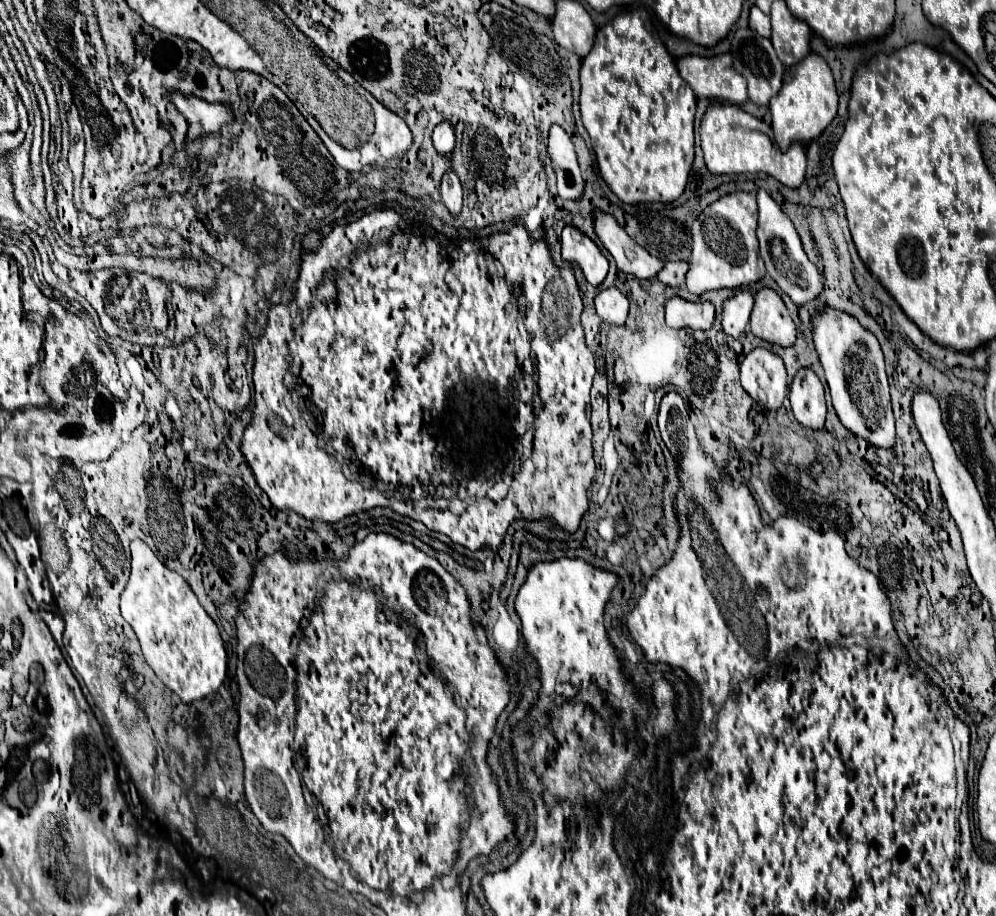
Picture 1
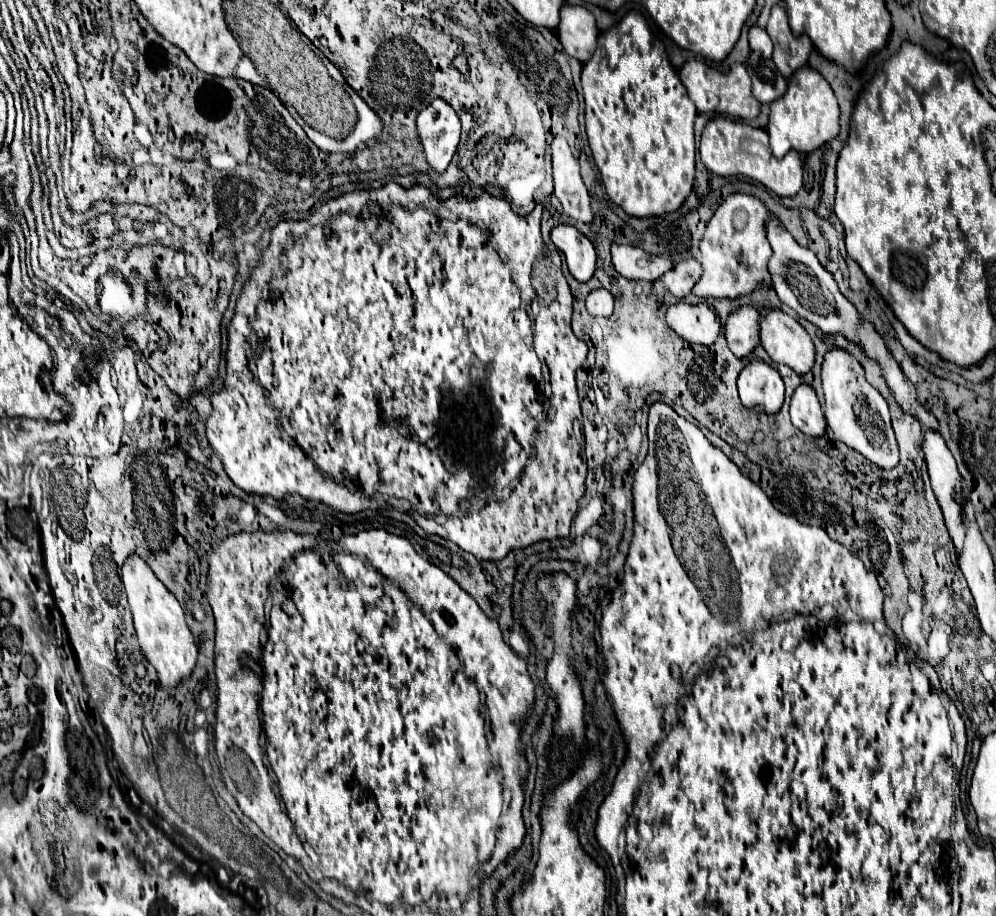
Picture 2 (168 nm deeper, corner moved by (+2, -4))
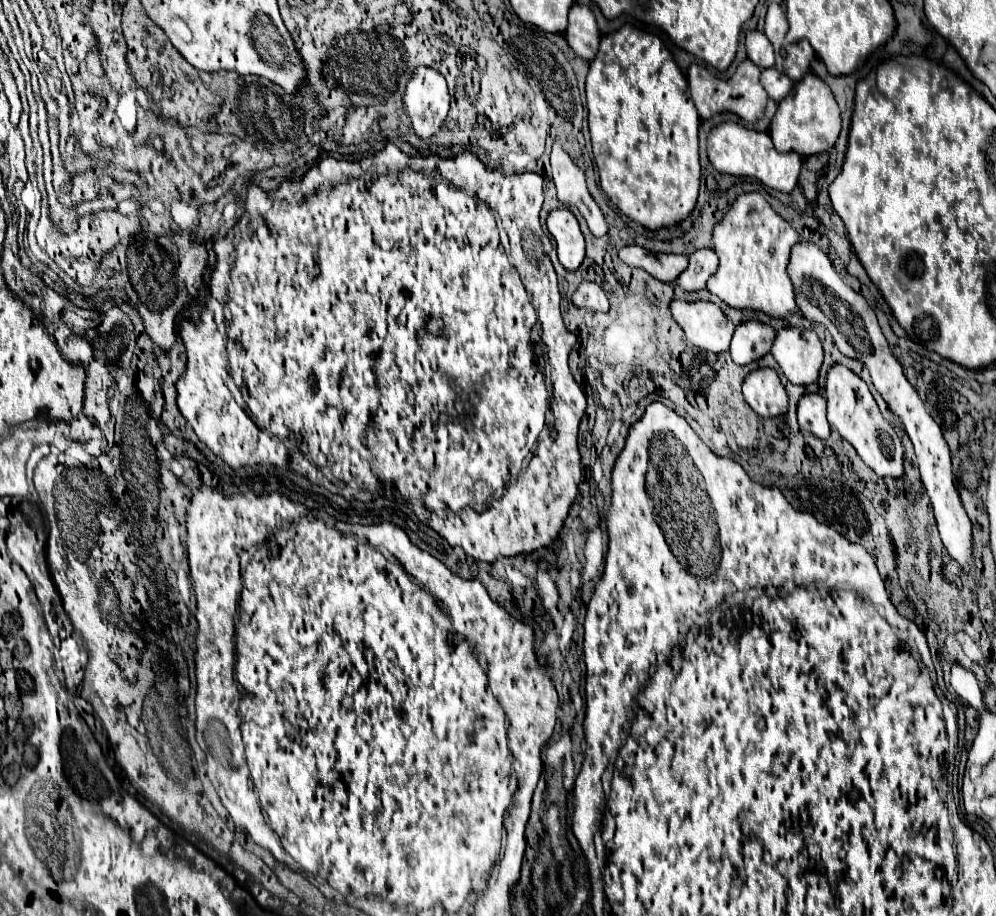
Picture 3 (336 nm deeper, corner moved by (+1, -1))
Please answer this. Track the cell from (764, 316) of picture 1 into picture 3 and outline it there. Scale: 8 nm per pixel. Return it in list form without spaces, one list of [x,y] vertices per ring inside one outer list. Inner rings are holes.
[[[784,327],[776,333],[772,351],[786,379],[794,385],[812,385],[822,367],[822,341],[810,329],[810,335],[796,327]]]

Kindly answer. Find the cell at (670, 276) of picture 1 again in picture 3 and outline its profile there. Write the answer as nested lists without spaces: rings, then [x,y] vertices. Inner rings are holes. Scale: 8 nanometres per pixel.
[[[698,249],[690,255],[690,265],[680,273],[678,285],[684,291],[702,291],[714,269],[718,269],[718,255],[712,249]]]

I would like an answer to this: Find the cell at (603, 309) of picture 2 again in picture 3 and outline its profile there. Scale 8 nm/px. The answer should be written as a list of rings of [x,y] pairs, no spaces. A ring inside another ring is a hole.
[[[582,281],[578,285],[578,289],[572,293],[572,303],[576,307],[586,307],[592,311],[602,311],[602,313],[606,313],[610,307],[608,297],[602,291],[602,287],[596,283],[590,283],[590,281]]]

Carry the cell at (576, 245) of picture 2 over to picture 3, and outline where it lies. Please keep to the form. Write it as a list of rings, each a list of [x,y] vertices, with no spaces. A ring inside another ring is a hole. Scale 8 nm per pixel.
[[[554,209],[548,213],[546,227],[556,241],[558,261],[564,269],[576,271],[584,259],[584,235],[570,209]]]

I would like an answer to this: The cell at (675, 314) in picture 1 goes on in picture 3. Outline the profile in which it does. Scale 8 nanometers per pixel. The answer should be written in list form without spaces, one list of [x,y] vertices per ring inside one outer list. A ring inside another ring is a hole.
[[[676,299],[672,301],[670,309],[674,321],[682,327],[692,345],[716,355],[728,351],[736,325],[722,313],[722,309],[716,303],[688,303]]]

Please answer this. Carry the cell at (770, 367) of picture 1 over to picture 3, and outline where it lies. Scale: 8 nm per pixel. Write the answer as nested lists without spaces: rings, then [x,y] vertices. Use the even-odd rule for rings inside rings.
[[[774,369],[752,371],[742,385],[746,403],[764,419],[788,413],[788,395]]]

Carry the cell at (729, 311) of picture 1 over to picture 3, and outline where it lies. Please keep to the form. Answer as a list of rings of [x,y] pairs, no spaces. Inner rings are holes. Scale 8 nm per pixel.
[[[760,321],[740,323],[730,343],[732,361],[738,365],[748,365],[756,359],[762,359],[770,351],[774,337],[776,331],[770,325],[764,325]]]

